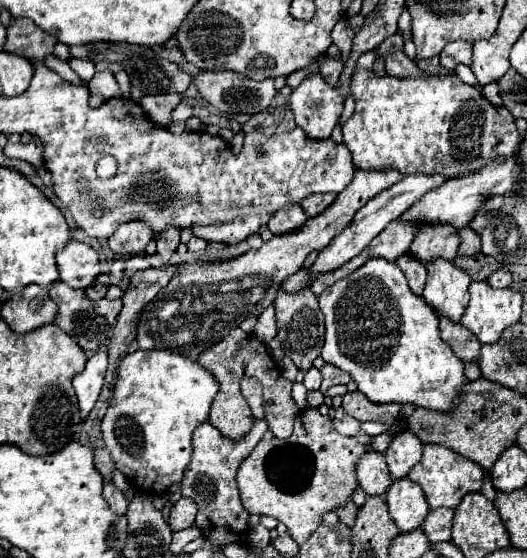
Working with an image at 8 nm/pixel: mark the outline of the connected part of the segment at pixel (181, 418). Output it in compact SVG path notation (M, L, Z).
M136 350L126 354L118 366L114 396L102 420L102 440L108 446L116 468L144 494L162 494L174 482L180 482L192 454L192 432L198 424L208 420L210 404L216 392L218 384L214 376L186 356L168 350Z

